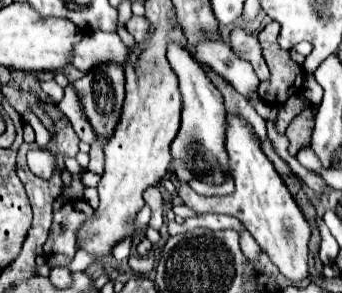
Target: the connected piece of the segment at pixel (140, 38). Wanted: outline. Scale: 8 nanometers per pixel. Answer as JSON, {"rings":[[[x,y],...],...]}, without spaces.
{"rings":[[[131,17],[131,21],[127,23],[127,31],[135,37],[137,43],[143,43],[149,33],[149,21],[145,17]]]}

